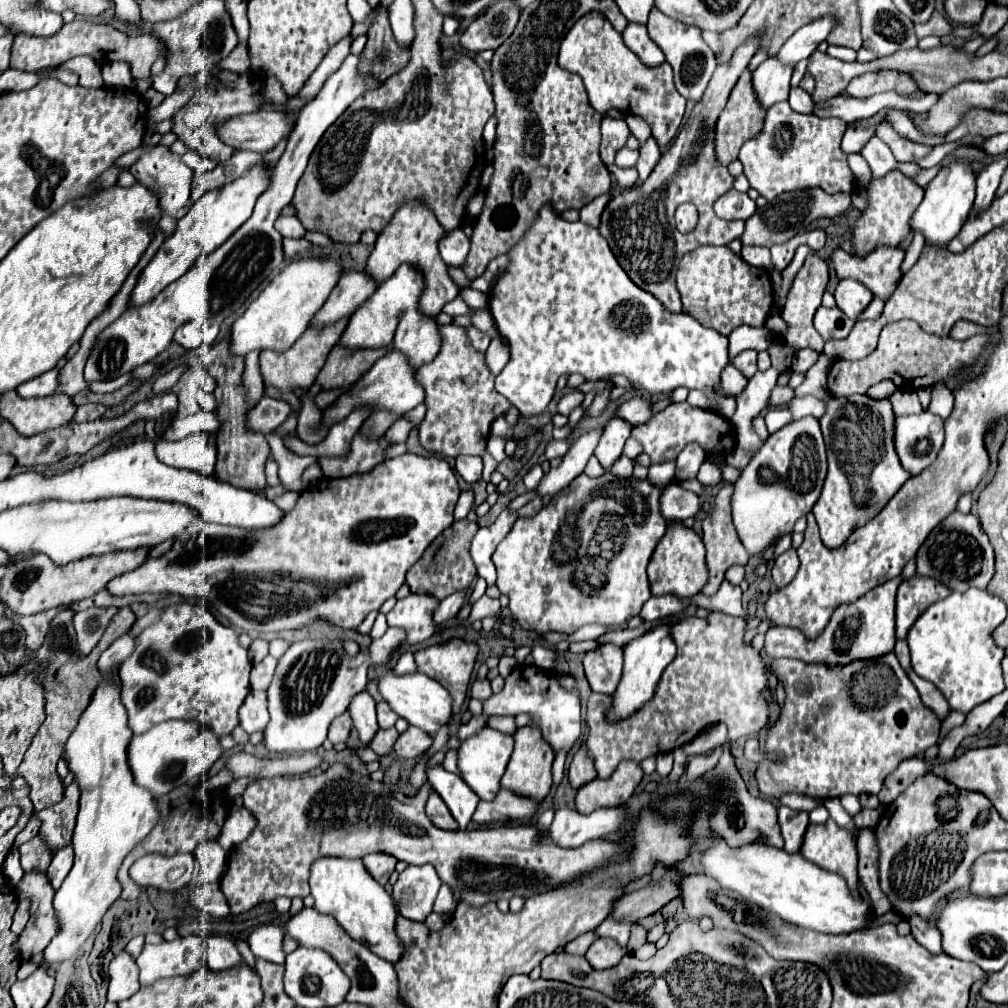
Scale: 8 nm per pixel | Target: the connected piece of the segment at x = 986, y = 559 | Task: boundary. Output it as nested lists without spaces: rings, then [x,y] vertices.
[[[958,510],[946,516],[920,546],[916,554],[916,574],[934,578],[956,592],[986,588],[994,574],[994,552],[986,532],[980,532],[980,520],[972,514],[960,514]]]

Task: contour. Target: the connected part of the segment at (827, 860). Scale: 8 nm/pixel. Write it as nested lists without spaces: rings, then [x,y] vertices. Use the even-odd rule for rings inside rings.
[[[828,820],[824,824],[810,824],[800,854],[816,866],[822,866],[824,870],[842,874],[842,878],[848,882],[850,892],[854,892],[856,898],[862,898],[858,890],[856,872],[856,840],[848,830],[840,828],[834,820]]]

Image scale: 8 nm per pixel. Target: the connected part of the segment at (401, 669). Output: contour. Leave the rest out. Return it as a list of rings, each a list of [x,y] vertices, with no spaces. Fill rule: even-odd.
[[[402,652],[400,656],[398,656],[398,662],[396,662],[396,672],[402,675],[404,672],[408,674],[408,672],[414,672],[416,670],[416,664],[414,664],[414,656],[412,656],[412,652]]]

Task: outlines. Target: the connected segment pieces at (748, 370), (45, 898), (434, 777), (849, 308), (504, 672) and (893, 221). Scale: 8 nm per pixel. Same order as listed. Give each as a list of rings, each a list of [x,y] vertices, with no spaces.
[[[744,350],[744,352],[740,352],[740,354],[732,360],[732,364],[734,364],[746,378],[752,378],[752,376],[758,372],[758,368],[756,368],[756,356],[758,356],[756,350]]]
[[[28,872],[18,882],[16,894],[18,898],[30,900],[30,920],[14,942],[14,948],[18,950],[18,954],[24,960],[28,960],[32,954],[40,954],[58,930],[58,922],[52,906],[54,890],[46,874]]]
[[[442,764],[428,766],[428,780],[458,820],[458,828],[464,830],[480,798],[474,798],[474,792],[466,786],[466,782],[462,782],[458,774],[450,774]]]
[[[840,280],[836,292],[834,292],[838,308],[852,320],[858,320],[858,316],[868,308],[874,294],[860,284],[858,280]]]
[[[502,656],[499,659],[498,670],[501,677],[506,678],[508,674],[516,667],[519,663],[514,656]]]
[[[892,170],[882,178],[874,178],[868,184],[866,194],[868,194],[868,206],[856,218],[852,234],[854,254],[860,258],[870,254],[876,246],[900,246],[900,242],[910,234],[908,220],[916,210],[916,206],[922,202],[924,188],[918,186],[914,178],[908,178],[902,172]]]

